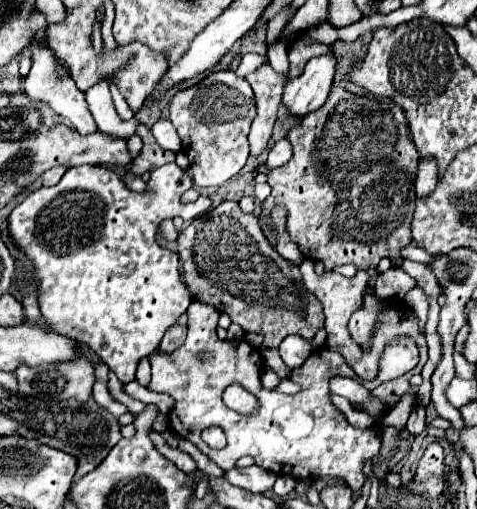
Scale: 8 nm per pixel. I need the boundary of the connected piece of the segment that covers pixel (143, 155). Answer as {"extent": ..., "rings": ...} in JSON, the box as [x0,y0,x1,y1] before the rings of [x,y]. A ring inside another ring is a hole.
{"extent":[130,124,174,176],"rings":[[[140,124],[137,128],[136,134],[142,138],[144,146],[140,150],[140,154],[132,160],[130,164],[130,172],[136,174],[136,176],[142,176],[144,172],[150,172],[162,164],[168,164],[168,162],[174,162],[174,152],[170,150],[162,150],[156,142],[154,142],[154,136],[151,131],[144,125]]]}

